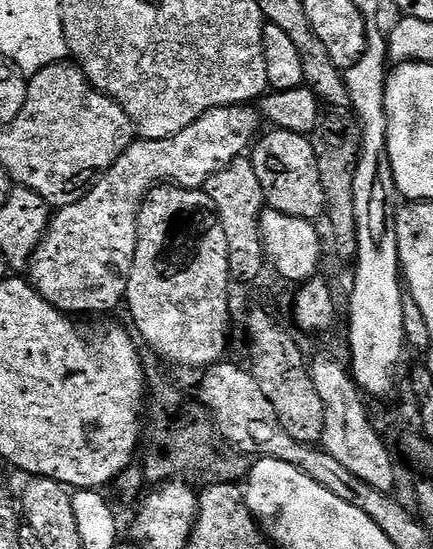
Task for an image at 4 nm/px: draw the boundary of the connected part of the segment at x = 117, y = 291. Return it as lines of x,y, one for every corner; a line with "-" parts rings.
252,107
213,108
171,138
134,139
133,144
123,150
120,158
79,198
79,202
66,208
58,208
52,213
49,228
29,259
27,269
27,279
38,294
51,302
51,306
66,314
72,313
73,299
76,296
85,308
113,308
117,303
120,305
124,301
127,282
131,278
135,262
137,216
141,213
143,202
149,197
149,191
158,186
204,189
206,182
214,174
226,168
235,157
242,155
254,143
258,135
259,116
254,109
253,113
249,108

